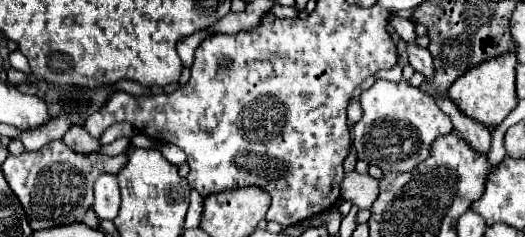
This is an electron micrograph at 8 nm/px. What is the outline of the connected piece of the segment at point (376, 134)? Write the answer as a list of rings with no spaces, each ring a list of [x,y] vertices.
[[[375,80],[369,90],[361,92],[359,100],[363,106],[363,118],[353,126],[357,158],[371,166],[379,166],[383,172],[409,172],[417,168],[429,158],[435,138],[453,130],[451,118],[439,110],[433,98],[421,88],[413,88],[407,80]]]

